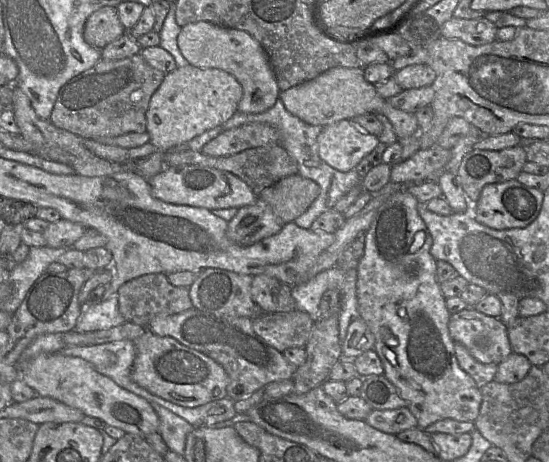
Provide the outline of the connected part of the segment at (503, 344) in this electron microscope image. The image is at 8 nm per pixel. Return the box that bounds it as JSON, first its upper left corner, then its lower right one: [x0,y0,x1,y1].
[448,307,513,364]

